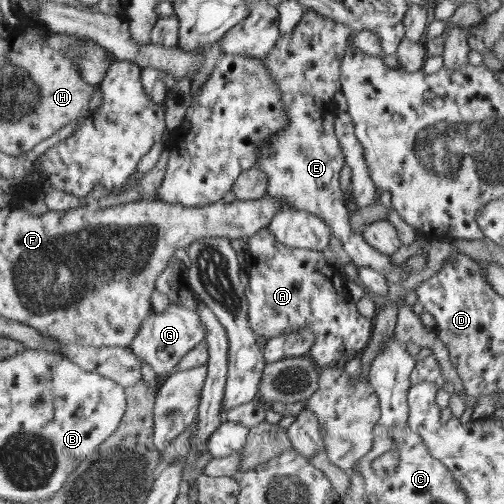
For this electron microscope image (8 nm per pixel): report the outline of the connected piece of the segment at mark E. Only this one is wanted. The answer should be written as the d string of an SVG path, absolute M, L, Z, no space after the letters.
M314 9L304 10L290 35L280 34L274 51L258 58L271 70L272 77L283 93L288 112L288 127L276 135L270 135L268 146L261 150L258 167L268 176L266 196L324 219L356 266L370 267L382 273L391 284L406 280L411 272L406 270L405 264L392 264L390 257L374 250L362 234L352 232L351 215L339 181L346 160L334 130L334 118L338 114L334 96L341 91L340 65L349 46L348 36L352 32L350 27L336 23Z

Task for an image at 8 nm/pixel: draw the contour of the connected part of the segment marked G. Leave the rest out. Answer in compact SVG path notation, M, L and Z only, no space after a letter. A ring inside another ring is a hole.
M170 304L162 313L155 312L143 320L139 334L132 339L132 344L127 347L138 358L145 359L150 364L158 377L166 378L174 370L178 369L180 359L194 350L196 346L207 338L207 328L196 310L182 305Z

